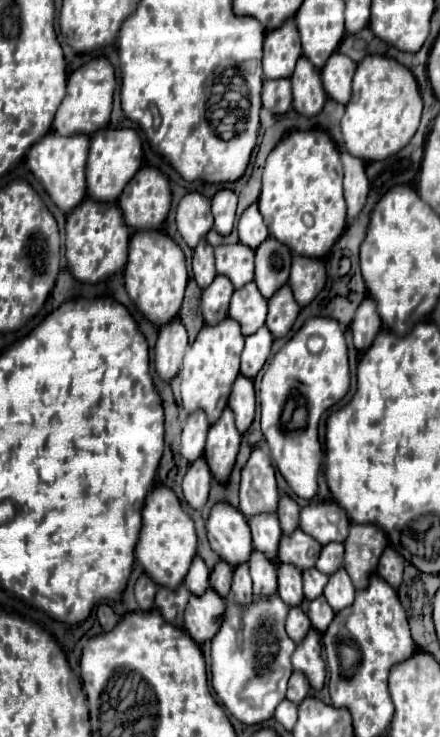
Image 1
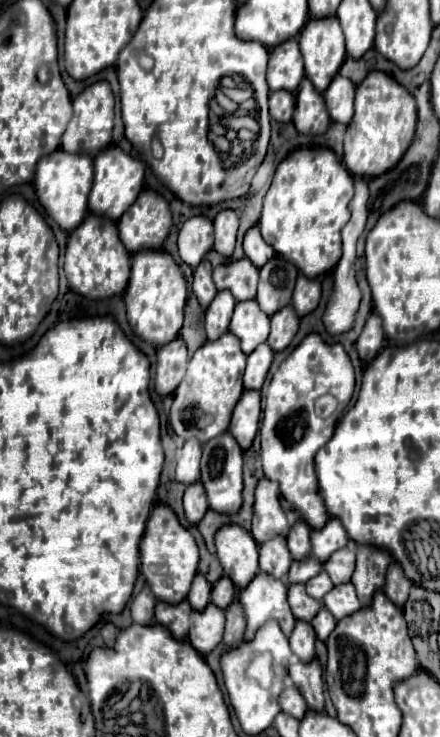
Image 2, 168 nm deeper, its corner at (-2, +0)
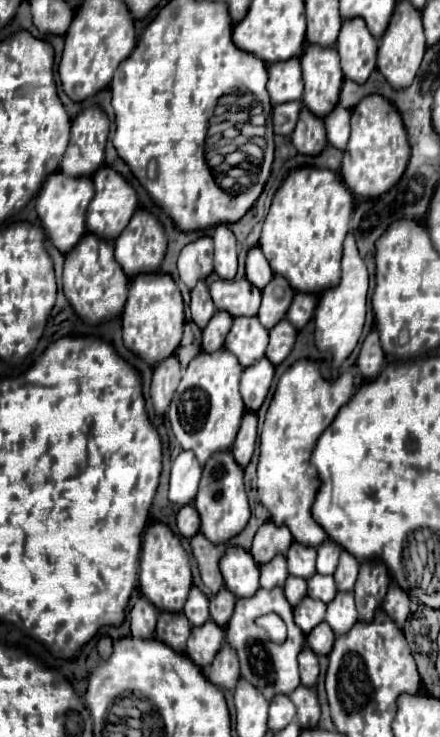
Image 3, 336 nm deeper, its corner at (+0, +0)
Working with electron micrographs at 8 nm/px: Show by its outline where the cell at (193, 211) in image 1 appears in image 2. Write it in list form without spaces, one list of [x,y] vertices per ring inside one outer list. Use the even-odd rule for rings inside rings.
[[[203,215],[187,219],[179,231],[181,259],[187,265],[197,267],[211,247],[213,247],[213,223]]]

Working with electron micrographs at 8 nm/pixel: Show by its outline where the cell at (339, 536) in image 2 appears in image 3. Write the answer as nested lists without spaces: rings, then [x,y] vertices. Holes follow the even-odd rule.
[[[331,539],[317,547],[317,573],[333,575],[337,569],[337,561],[341,555],[341,547],[335,545]]]

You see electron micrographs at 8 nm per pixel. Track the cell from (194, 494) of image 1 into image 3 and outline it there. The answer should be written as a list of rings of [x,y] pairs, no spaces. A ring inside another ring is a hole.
[[[183,505],[177,513],[177,529],[185,539],[193,539],[199,533],[199,513],[193,505]]]

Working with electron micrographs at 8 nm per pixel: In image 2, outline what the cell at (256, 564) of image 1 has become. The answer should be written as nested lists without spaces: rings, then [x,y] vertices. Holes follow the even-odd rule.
[[[259,571],[253,581],[243,591],[239,591],[239,599],[245,607],[247,639],[253,639],[255,631],[269,619],[275,619],[287,637],[291,635],[295,617],[287,605],[287,585],[283,581]]]

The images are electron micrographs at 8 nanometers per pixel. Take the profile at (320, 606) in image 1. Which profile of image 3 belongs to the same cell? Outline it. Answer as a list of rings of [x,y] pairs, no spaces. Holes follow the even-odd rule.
[[[319,623],[309,635],[307,635],[307,645],[309,649],[313,649],[313,653],[317,655],[329,655],[333,649],[333,641],[335,641],[335,633],[329,629],[327,623]]]

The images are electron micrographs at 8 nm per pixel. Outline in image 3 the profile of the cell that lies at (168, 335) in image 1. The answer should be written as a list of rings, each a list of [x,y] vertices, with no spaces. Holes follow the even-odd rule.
[[[173,355],[165,361],[161,361],[155,371],[153,371],[153,383],[151,383],[151,401],[155,407],[155,415],[163,417],[169,401],[179,385],[181,379],[181,367],[179,367],[179,359]]]

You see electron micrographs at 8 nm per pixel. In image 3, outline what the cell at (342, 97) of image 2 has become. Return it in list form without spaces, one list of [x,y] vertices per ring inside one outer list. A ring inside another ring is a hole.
[[[337,105],[327,117],[325,117],[325,129],[327,129],[327,141],[339,151],[345,151],[347,139],[349,139],[349,117],[351,113]]]

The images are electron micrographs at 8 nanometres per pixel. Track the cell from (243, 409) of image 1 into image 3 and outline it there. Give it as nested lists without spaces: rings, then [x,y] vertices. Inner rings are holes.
[[[245,413],[237,439],[231,447],[231,453],[237,461],[237,465],[241,465],[241,467],[249,465],[253,451],[255,451],[255,441],[257,441],[257,417],[255,417],[255,413]]]

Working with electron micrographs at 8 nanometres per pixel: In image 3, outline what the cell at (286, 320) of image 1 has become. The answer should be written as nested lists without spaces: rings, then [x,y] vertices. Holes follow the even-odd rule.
[[[283,319],[269,331],[269,345],[267,345],[267,359],[277,367],[285,361],[285,357],[291,353],[295,343],[295,327]]]

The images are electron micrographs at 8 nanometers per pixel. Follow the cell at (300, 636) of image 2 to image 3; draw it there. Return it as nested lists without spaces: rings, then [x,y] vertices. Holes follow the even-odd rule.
[[[305,647],[299,655],[299,671],[301,671],[301,683],[305,687],[315,687],[317,685],[319,663],[317,663],[317,655],[309,647]]]

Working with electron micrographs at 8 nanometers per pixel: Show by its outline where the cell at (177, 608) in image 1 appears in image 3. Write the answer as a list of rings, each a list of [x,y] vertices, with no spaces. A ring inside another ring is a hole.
[[[159,613],[155,639],[169,645],[177,653],[185,653],[185,641],[189,639],[191,623],[183,613]]]

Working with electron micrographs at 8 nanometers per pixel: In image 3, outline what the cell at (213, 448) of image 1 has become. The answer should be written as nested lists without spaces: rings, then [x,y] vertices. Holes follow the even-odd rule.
[[[229,451],[215,453],[203,467],[203,479],[201,479],[201,489],[197,493],[197,499],[195,499],[195,509],[201,519],[201,533],[213,545],[227,543],[231,537],[239,535],[245,529],[251,517],[251,509],[249,509],[249,501],[243,489],[243,469],[235,463]]]

